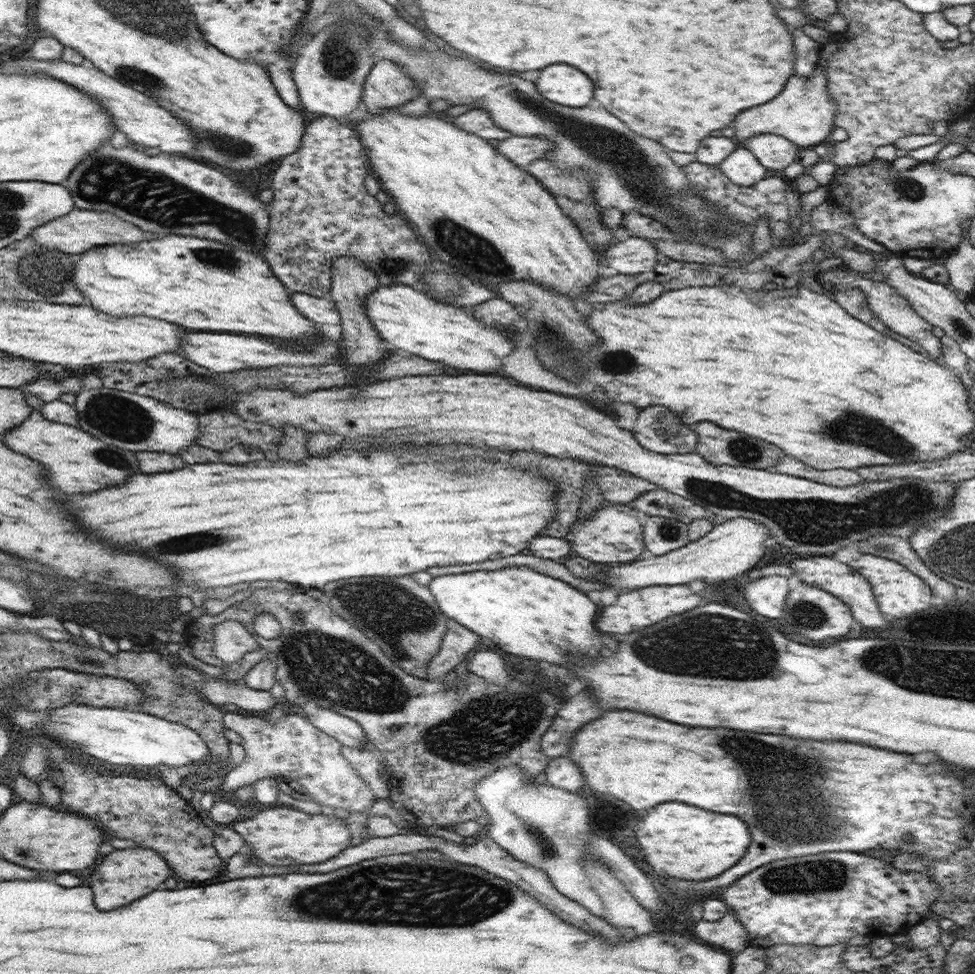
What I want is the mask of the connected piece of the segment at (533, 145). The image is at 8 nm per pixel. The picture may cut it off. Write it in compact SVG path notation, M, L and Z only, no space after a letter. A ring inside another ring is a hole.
M514 135L506 137L495 145L500 154L504 154L508 160L512 160L522 169L538 159L546 158L546 153L556 147L556 144L552 144L550 140L540 138L540 136Z

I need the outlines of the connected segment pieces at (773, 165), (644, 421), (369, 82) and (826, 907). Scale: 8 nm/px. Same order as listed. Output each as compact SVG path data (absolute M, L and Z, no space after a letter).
M774 133L756 134L740 145L748 148L762 166L772 170L784 170L799 157L799 146Z
M666 406L644 408L631 431L644 448L660 454L695 452L697 447L696 434Z
M383 59L375 61L375 66L366 78L361 98L368 113L397 110L422 95L418 82L410 79L395 63Z
M828 852L786 857L764 864L736 880L726 892L726 904L736 910L738 921L746 927L750 944L771 947L777 944L816 944L832 946L846 943L857 934L870 938L907 933L926 918L932 902L942 895L942 886L923 872L900 872L878 858L856 852Z

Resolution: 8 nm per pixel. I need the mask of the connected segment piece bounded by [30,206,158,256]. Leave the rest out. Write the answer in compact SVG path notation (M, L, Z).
M74 207L66 216L58 216L42 226L35 228L31 234L34 242L40 245L40 248L55 247L56 250L62 250L68 254L82 254L94 246L106 246L106 244L138 244L146 240L156 240L158 234L148 234L140 230L138 226L124 222L122 218L110 214L110 212L92 212L92 210Z

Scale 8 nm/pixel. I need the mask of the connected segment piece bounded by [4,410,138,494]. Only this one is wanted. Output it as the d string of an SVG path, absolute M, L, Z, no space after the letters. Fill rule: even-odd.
M32 410L32 416L20 424L20 428L12 430L4 442L26 456L32 456L40 464L46 466L50 482L60 488L64 494L92 494L110 486L124 484L132 474L138 472L138 460L135 452L128 452L116 446L108 446L80 428L54 424L42 416L40 410Z

